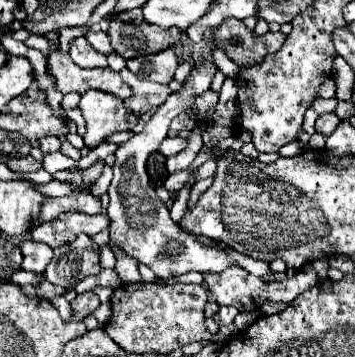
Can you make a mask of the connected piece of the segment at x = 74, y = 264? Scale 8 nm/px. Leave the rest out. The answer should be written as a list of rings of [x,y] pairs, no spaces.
[[[79,235],[73,243],[59,247],[45,269],[45,279],[59,287],[75,287],[89,275],[99,275],[99,245],[89,235]]]

